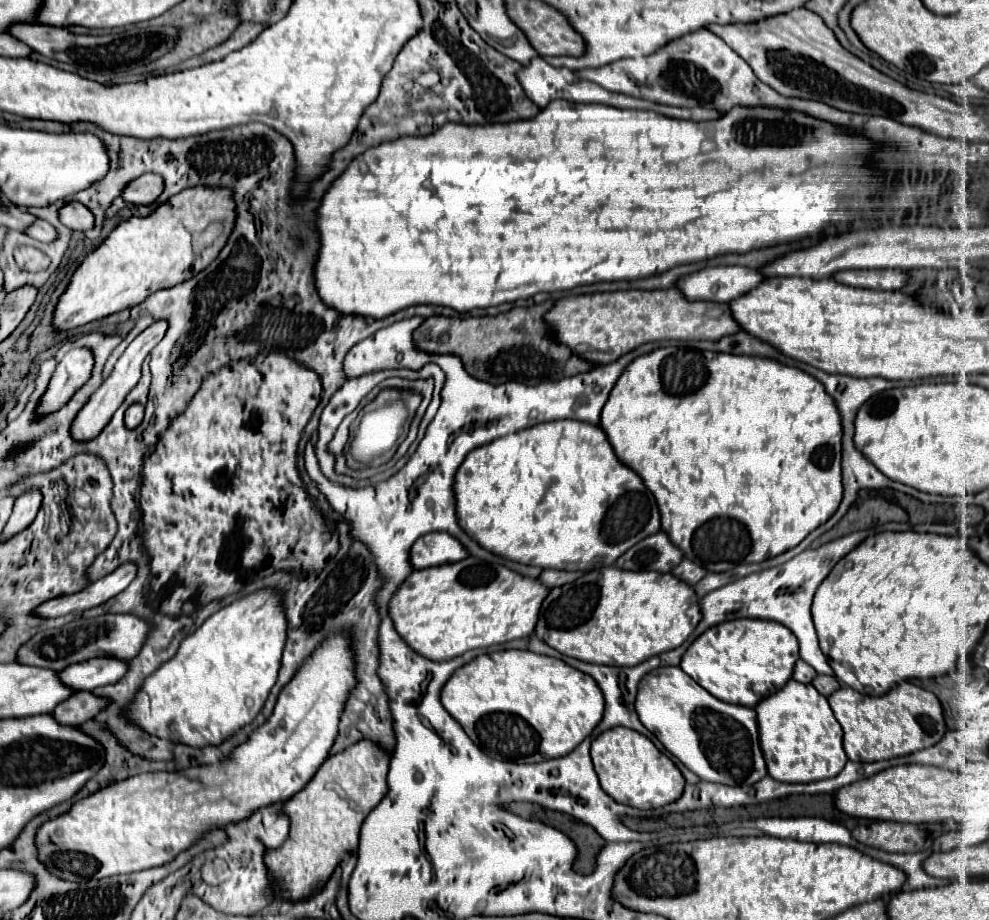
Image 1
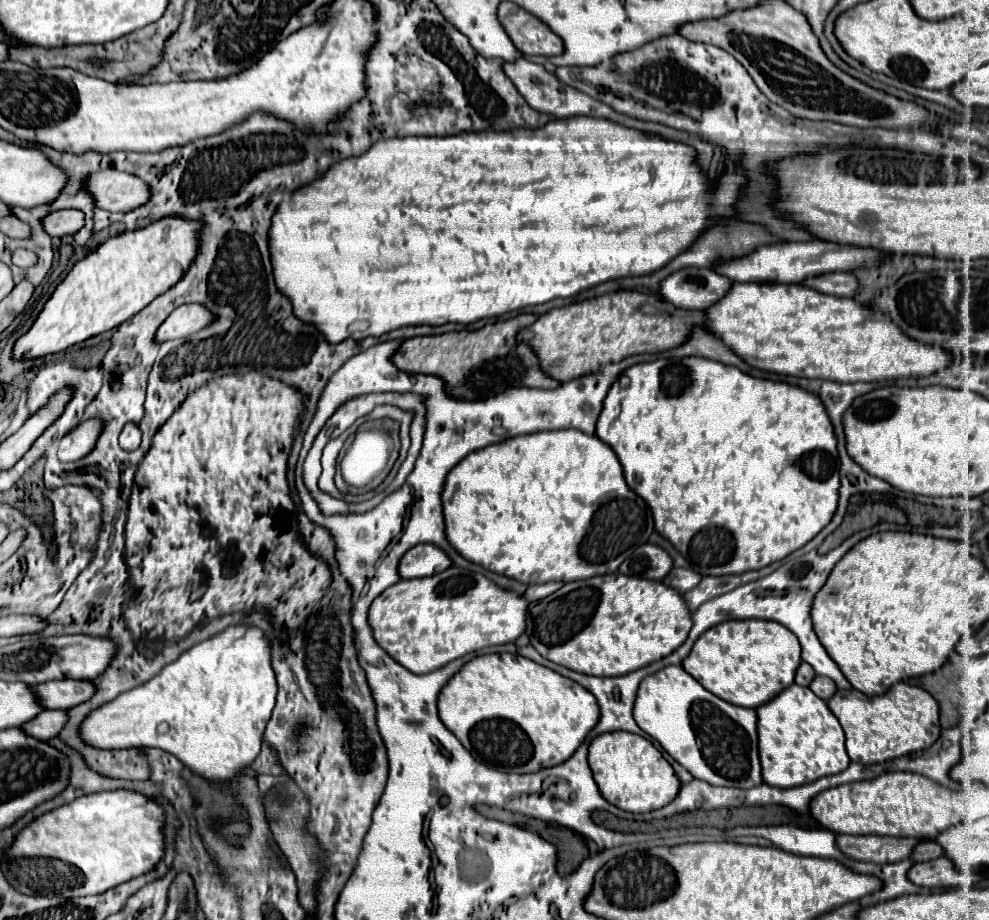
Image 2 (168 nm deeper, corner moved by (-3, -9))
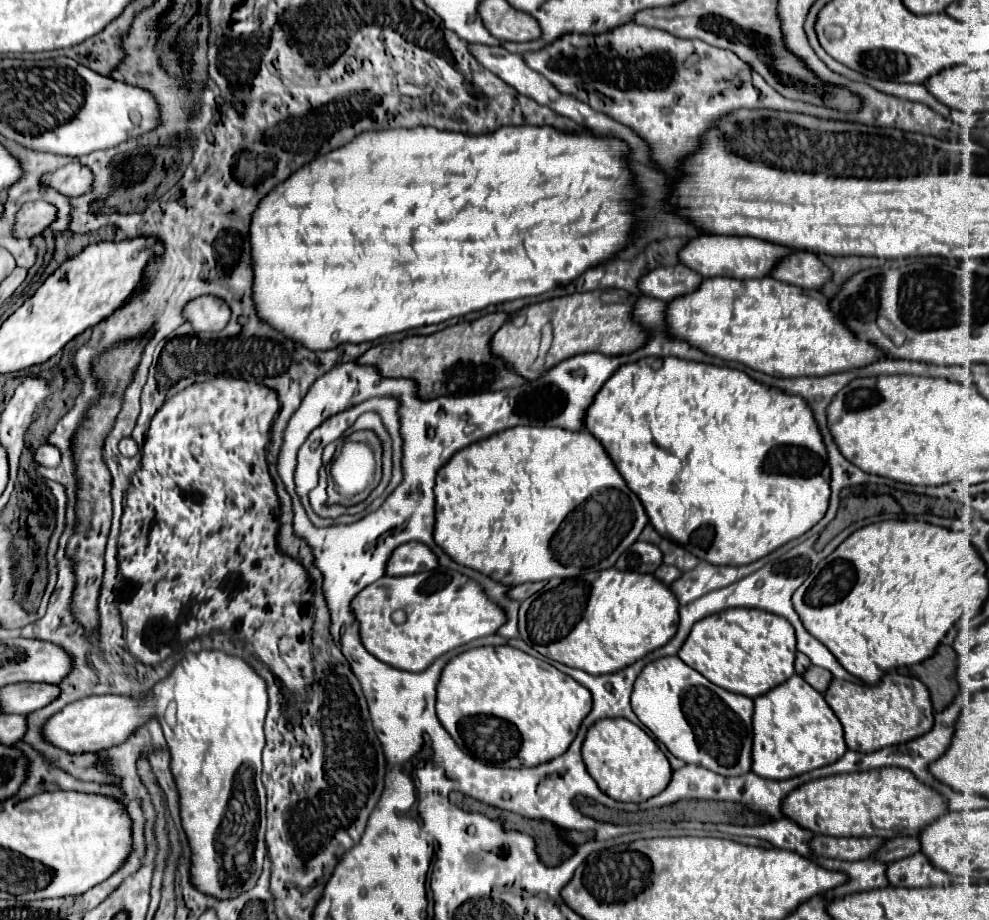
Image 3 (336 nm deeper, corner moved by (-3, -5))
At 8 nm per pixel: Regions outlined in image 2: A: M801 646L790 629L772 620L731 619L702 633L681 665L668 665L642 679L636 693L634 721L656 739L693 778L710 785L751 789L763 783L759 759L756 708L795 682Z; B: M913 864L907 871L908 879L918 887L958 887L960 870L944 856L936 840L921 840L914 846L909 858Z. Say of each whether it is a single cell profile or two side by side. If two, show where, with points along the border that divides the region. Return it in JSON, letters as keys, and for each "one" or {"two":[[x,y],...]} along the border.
{"A":{"two":[[680,666],[707,690],[729,703],[755,709]]},"B":{"two":[[943,856],[928,860],[913,863]]}}

